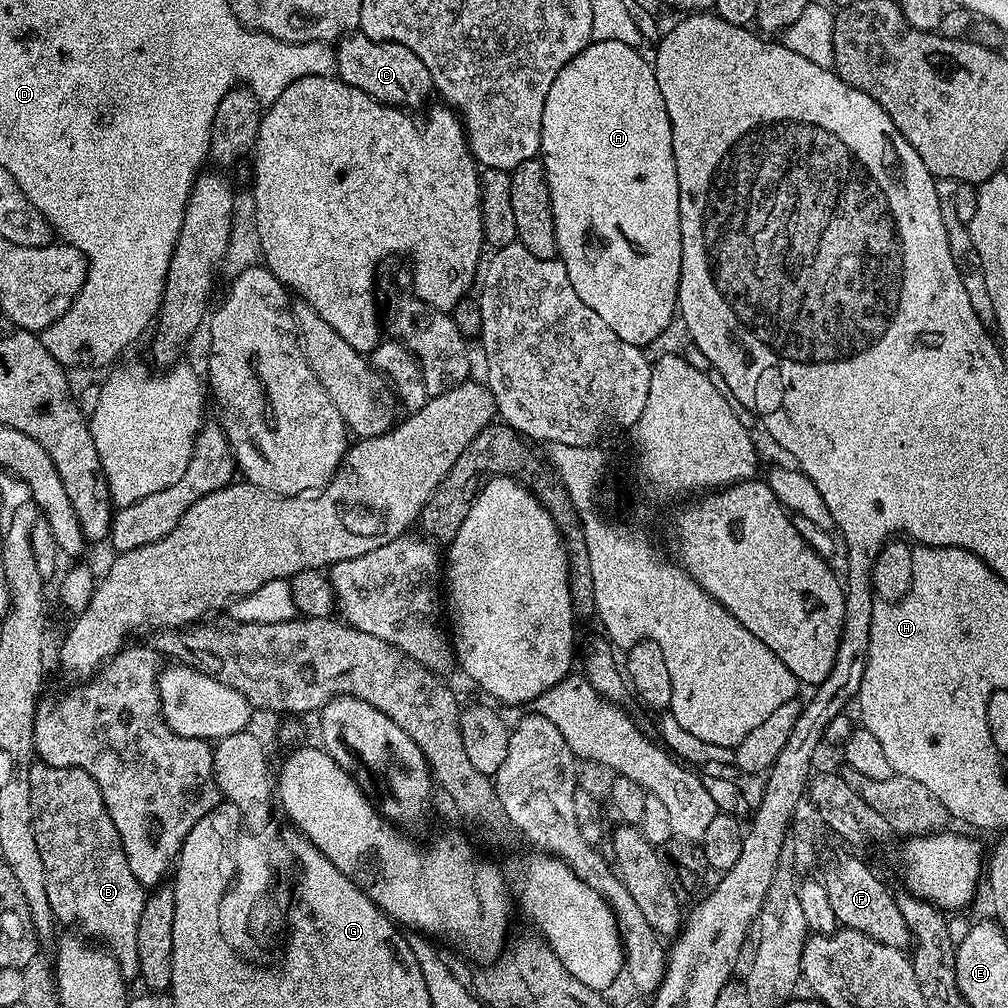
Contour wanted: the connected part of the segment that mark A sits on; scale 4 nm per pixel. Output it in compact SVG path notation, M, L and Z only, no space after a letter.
M593 40L587 44L562 70L558 70L558 78L554 78L554 86L550 86L550 94L546 94L546 106L542 106L542 142L540 156L544 162L544 173L550 190L550 206L554 214L554 234L558 238L558 258L566 266L566 274L570 274L570 286L574 286L578 298L622 338L622 342L630 342L641 346L649 346L678 316L678 286L682 270L682 234L680 233L680 191L678 190L678 170L674 162L674 146L672 145L672 127L670 114L666 114L666 102L662 98L662 90L658 90L656 69L640 57L635 48L626 46L626 42L613 40Z

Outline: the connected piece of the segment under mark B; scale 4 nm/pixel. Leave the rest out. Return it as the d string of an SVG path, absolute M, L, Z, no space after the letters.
M36 762L28 773L30 806L34 809L34 842L38 842L38 854L42 854L42 866L46 870L46 898L50 898L50 910L61 925L77 924L81 928L77 929L85 937L99 941L118 962L125 981L135 981L140 974L138 917L142 915L146 890L138 882L138 878L134 878L130 871L130 862L126 862L126 850L120 841L108 801L105 800L98 782L81 768L49 768L46 764Z

